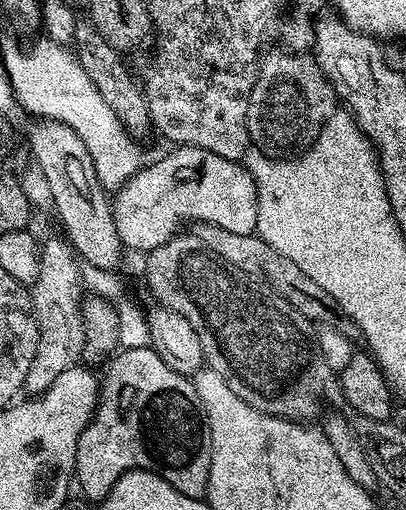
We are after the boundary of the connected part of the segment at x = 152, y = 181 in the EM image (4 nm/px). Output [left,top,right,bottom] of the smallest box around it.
[111,145,258,253]

